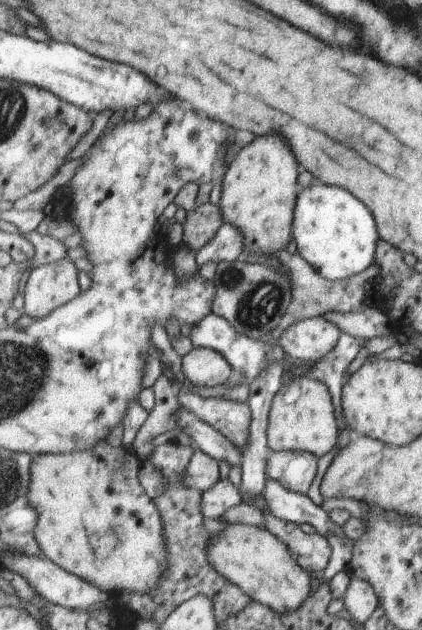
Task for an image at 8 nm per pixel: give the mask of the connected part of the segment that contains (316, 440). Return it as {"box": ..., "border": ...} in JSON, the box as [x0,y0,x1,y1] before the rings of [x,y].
{"box":[267,376,337,458],"border":[[[309,376],[284,383],[273,398],[267,437],[271,452],[306,451],[317,458],[325,455],[337,441],[333,403],[325,384]]]}

